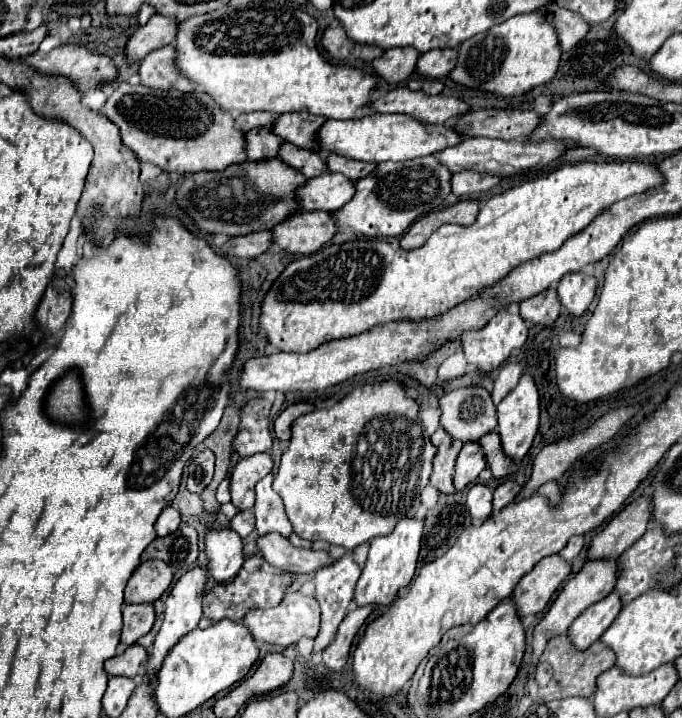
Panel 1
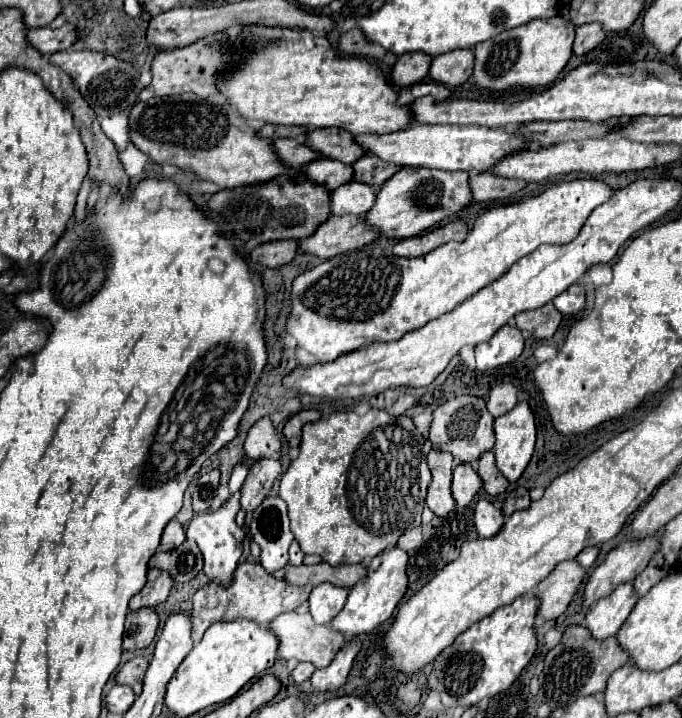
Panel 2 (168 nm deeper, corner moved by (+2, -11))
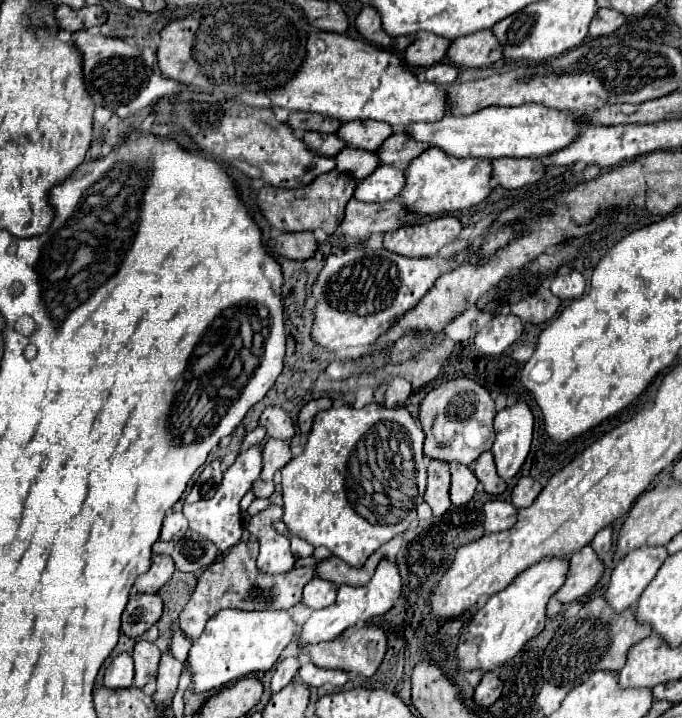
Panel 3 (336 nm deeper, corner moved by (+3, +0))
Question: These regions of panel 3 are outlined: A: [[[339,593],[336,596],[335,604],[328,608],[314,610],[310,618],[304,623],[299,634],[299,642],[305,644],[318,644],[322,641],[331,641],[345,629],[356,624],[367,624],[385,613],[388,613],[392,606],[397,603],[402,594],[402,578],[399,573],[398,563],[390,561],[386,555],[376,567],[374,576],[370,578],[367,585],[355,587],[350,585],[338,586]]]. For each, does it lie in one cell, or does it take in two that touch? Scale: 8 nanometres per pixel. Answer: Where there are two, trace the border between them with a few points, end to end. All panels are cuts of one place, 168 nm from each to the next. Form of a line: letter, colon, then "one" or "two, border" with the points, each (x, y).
A: one

